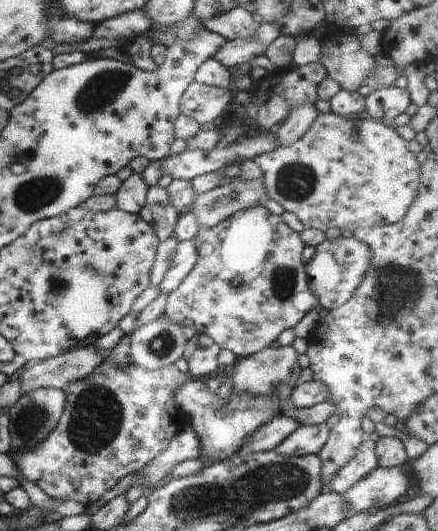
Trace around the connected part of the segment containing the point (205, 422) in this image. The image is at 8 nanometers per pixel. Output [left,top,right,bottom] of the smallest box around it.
[175,377,284,462]

